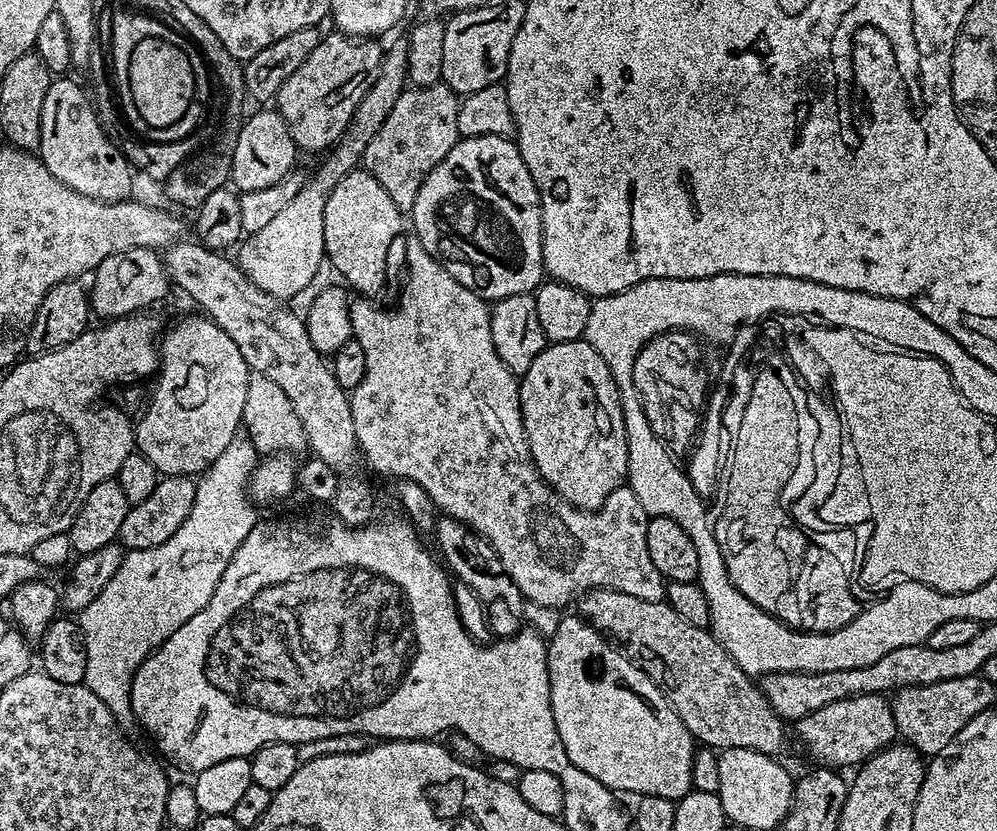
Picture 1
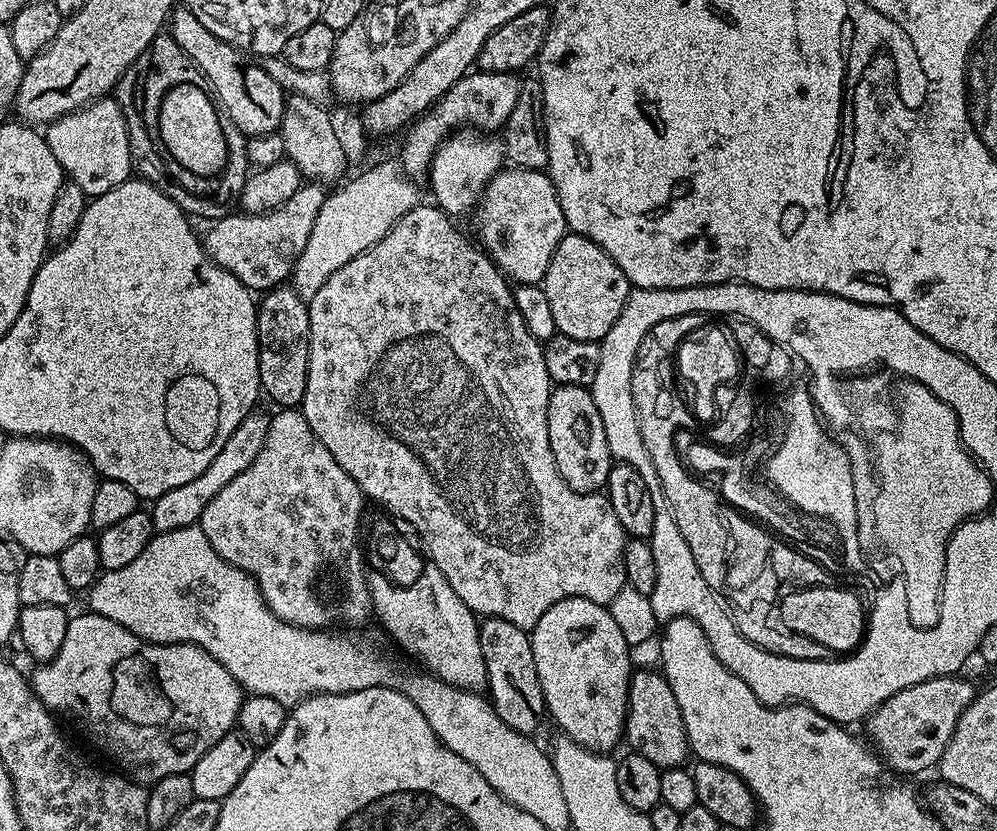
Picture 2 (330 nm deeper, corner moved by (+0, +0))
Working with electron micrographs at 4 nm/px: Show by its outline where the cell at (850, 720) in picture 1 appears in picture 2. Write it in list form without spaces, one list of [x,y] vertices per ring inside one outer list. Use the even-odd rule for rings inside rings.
[[[963,675],[939,676],[930,678],[926,682],[918,682],[906,690],[898,690],[882,706],[872,711],[872,715],[866,721],[868,727],[867,739],[874,745],[875,751],[881,760],[897,774],[909,774],[908,772],[924,772],[927,768],[935,769],[940,763],[942,754],[954,734],[954,726],[958,726],[958,718],[970,706],[970,702],[977,694],[977,685],[974,686],[968,680],[963,680]]]

